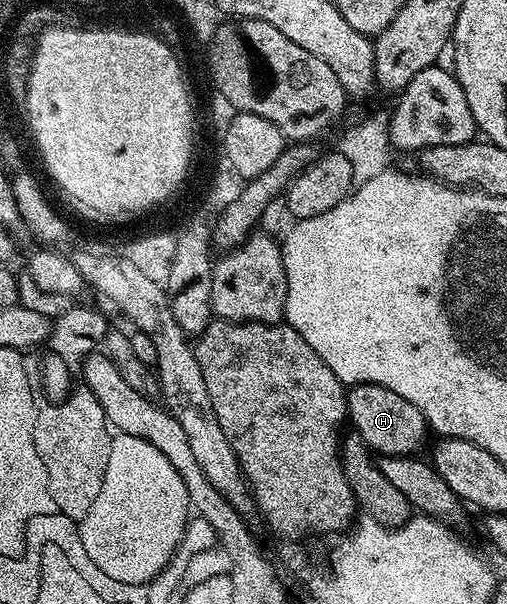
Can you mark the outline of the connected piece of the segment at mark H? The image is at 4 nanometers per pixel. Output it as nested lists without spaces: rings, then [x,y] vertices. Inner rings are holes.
[[[356,384],[347,388],[347,418],[350,427],[379,456],[415,456],[429,437],[427,419],[421,410],[380,384]]]

